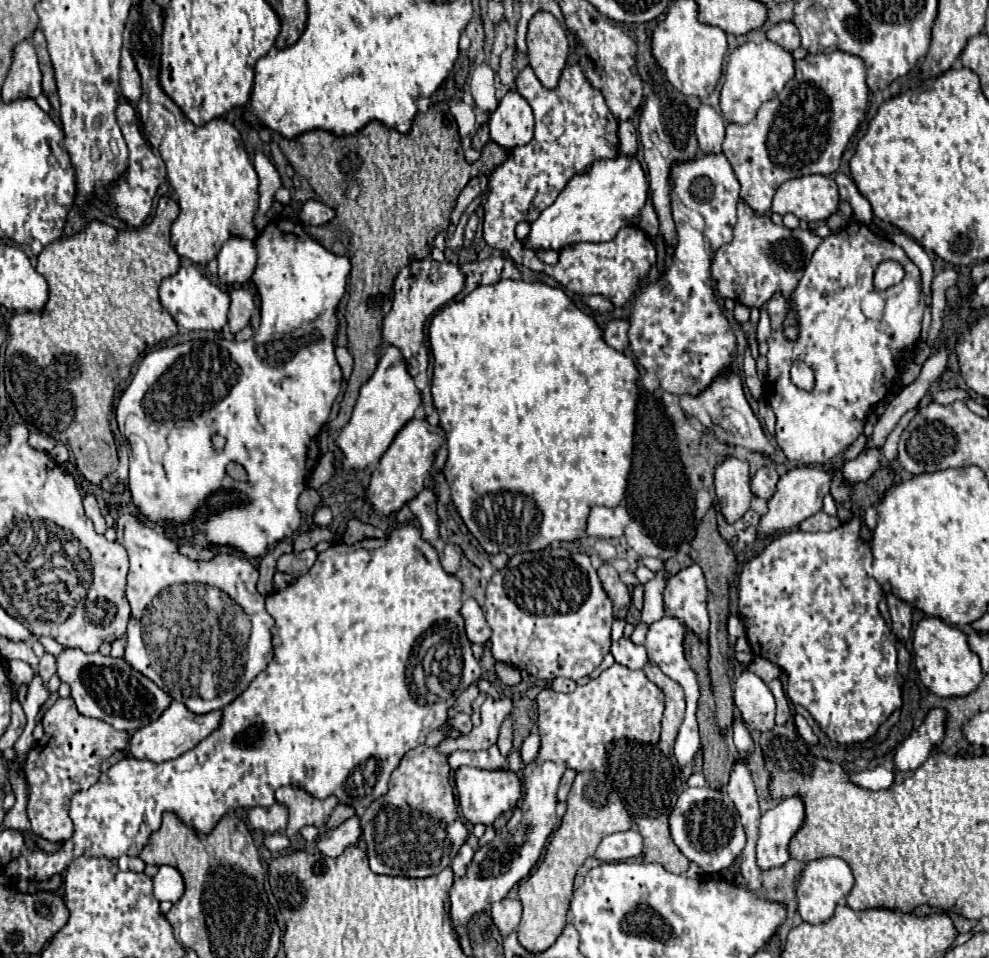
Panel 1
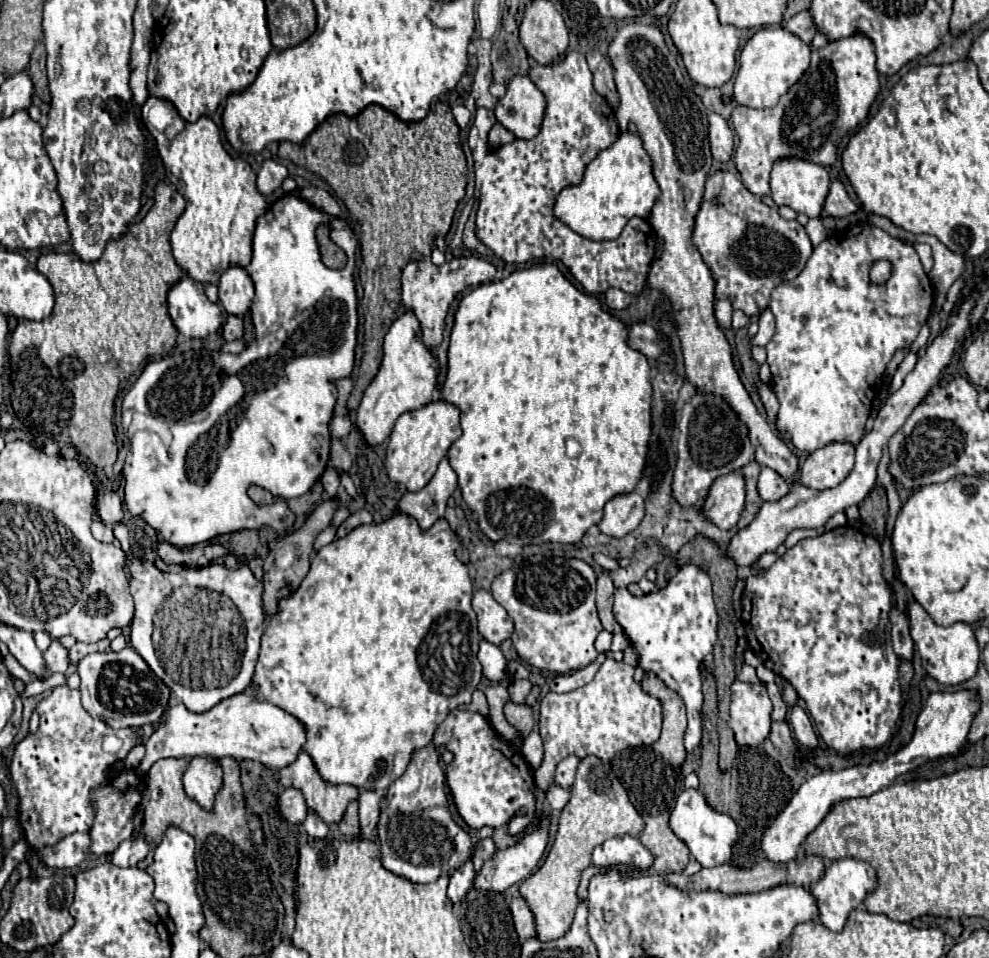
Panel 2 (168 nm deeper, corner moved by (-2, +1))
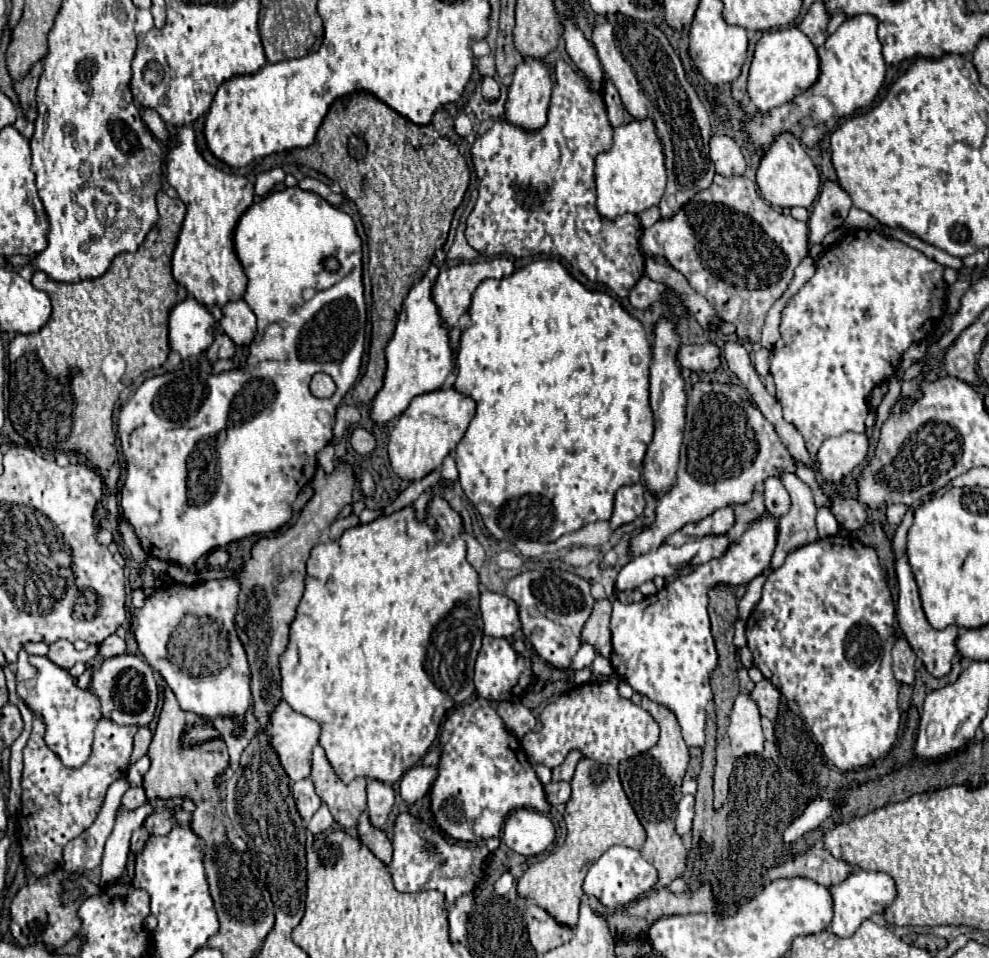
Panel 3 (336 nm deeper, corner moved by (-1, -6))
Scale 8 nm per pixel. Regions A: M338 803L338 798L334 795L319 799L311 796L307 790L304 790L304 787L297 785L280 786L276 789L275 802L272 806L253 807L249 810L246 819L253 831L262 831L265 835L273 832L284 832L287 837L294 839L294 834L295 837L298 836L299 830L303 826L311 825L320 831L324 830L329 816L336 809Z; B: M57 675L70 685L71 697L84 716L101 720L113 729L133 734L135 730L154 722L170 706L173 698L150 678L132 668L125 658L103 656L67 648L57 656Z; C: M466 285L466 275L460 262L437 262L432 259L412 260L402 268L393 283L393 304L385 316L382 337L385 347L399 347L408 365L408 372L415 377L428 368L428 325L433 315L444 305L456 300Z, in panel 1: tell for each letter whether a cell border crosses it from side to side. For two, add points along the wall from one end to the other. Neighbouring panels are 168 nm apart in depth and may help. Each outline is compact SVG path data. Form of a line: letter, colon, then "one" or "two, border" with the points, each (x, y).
A: two, border (275, 801), (281, 801), (287, 807), (288, 822), (284, 832)
B: one
C: one

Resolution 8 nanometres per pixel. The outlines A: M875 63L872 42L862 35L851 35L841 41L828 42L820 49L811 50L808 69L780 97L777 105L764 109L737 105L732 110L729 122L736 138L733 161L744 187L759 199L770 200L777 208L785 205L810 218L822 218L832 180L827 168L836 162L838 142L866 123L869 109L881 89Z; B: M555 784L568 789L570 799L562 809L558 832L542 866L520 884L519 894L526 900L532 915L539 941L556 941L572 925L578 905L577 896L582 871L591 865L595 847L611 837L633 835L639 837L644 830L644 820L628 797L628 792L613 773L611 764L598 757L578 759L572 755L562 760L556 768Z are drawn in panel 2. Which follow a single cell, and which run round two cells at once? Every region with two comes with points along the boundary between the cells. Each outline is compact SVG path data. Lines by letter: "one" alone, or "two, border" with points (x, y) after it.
A: two, border (826, 168), (822, 164), (797, 157), (786, 157), (778, 160), (770, 169), (770, 199)
B: two, border (580, 760), (574, 775), (569, 789)

